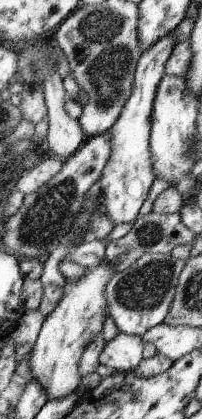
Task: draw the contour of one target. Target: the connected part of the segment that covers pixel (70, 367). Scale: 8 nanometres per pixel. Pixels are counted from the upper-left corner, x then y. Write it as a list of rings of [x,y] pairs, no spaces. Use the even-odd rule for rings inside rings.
[[[102,259],[98,266],[95,265],[95,267],[87,268],[83,277],[79,277],[77,281],[65,280],[61,299],[59,299],[53,311],[44,317],[44,321],[39,329],[39,334],[30,350],[28,364],[31,380],[36,380],[42,386],[42,390],[45,391],[48,400],[75,392],[80,384],[78,363],[82,360],[85,347],[87,347],[91,341],[95,340],[95,337],[102,330],[105,319],[109,317],[104,290],[106,289],[106,284],[112,279],[112,275],[119,269],[120,268],[113,267],[107,262],[104,262]]]

